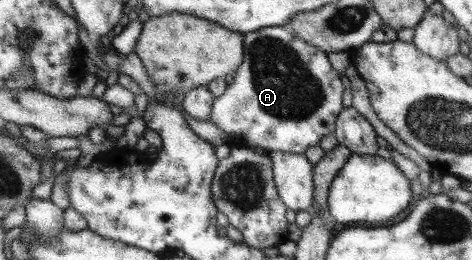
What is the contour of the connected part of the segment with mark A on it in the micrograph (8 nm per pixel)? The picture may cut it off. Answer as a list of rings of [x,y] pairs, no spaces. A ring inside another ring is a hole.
[[[284,26],[244,34],[243,47],[243,59],[233,72],[232,83],[227,85],[222,95],[213,99],[209,114],[209,121],[230,135],[229,146],[244,145],[258,147],[264,152],[270,149],[304,154],[308,147],[317,145],[323,135],[333,133],[336,118],[343,109],[341,100],[344,88],[339,74],[332,69],[324,52],[295,37],[290,27]]]

